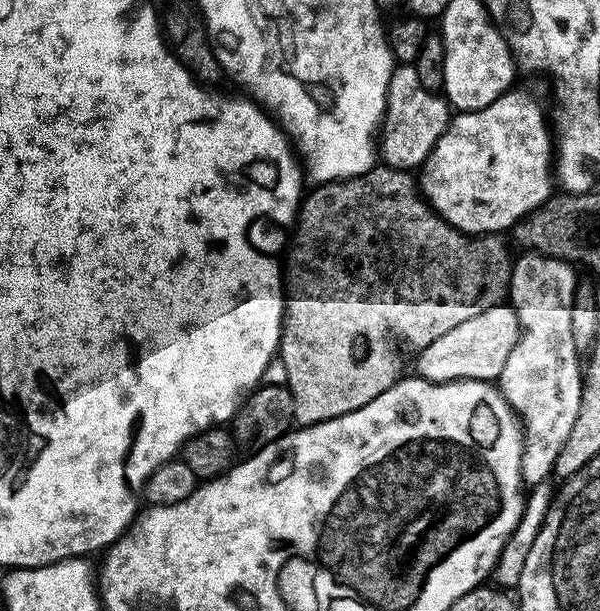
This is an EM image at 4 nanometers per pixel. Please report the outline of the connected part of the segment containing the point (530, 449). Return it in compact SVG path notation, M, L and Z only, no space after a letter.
M522 252L513 259L510 271L509 305L518 311L518 322L522 326L522 335L518 337L512 356L508 356L508 364L504 364L504 372L496 380L506 402L518 415L524 431L524 447L522 449L522 481L538 486L546 477L551 477L556 456L560 456L560 448L564 448L564 440L572 433L572 424L576 424L576 416L580 413L582 399L583 367L578 366L580 355L572 340L572 308L574 293L578 290L580 275L571 263L559 258L549 258L544 254Z

